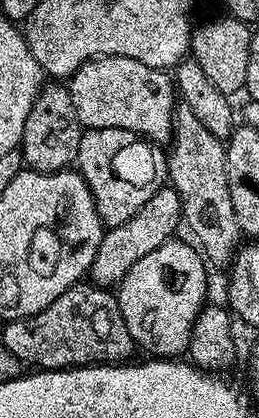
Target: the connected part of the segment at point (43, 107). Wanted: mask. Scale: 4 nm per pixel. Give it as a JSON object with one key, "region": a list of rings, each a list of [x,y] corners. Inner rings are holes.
{"region":[[[48,82],[39,88],[39,96],[33,101],[33,109],[29,109],[28,121],[25,122],[21,144],[24,164],[41,173],[68,170],[78,160],[84,130],[77,121],[70,90],[62,82]]]}

